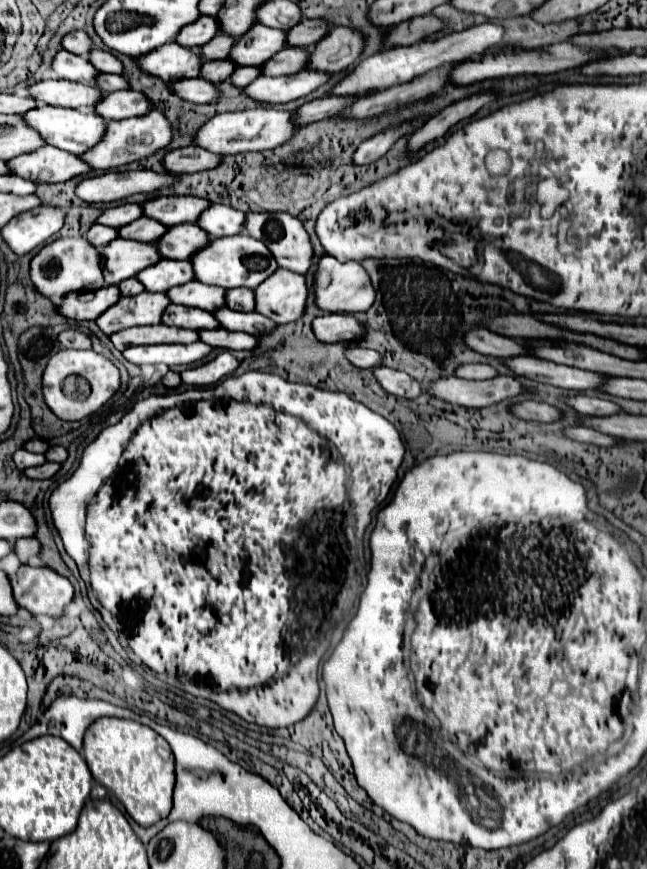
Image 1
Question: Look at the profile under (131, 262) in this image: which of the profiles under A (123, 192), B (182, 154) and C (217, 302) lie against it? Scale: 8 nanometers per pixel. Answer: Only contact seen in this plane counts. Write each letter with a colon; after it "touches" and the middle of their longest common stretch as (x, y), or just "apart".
A: apart
B: apart
C: apart

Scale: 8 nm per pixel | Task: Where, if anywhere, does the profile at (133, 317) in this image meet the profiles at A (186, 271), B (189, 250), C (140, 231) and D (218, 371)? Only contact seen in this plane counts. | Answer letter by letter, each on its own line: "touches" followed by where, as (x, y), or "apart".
A: touches (156, 292)
B: apart
C: apart
D: apart

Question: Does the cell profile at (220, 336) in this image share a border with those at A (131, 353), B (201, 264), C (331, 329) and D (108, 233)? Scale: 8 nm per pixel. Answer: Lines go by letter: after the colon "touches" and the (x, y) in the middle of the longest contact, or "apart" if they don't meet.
A: touches (207, 343)
B: apart
C: apart
D: apart

